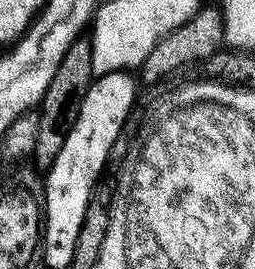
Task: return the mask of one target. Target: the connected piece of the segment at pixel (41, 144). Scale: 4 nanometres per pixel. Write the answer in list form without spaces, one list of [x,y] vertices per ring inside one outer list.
[[[86,36],[76,38],[74,44],[67,49],[66,54],[59,64],[53,80],[47,86],[44,95],[41,95],[41,103],[38,107],[39,126],[35,152],[32,157],[42,171],[46,172],[57,159],[58,152],[65,144],[65,138],[73,127],[80,111],[83,93],[88,91],[94,80],[93,52],[91,39]]]

